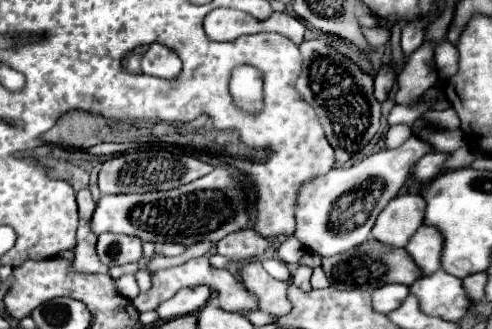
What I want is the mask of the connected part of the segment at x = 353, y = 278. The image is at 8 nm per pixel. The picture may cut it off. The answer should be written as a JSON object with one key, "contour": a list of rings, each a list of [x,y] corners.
{"contour":[[[368,240],[366,244],[360,244],[358,248],[352,248],[350,252],[342,252],[340,256],[332,258],[322,258],[322,270],[330,284],[338,290],[352,290],[352,288],[362,288],[372,292],[374,288],[380,288],[382,284],[406,284],[410,286],[416,278],[420,278],[418,268],[414,262],[410,262],[408,252],[404,248],[390,248],[386,244],[378,244],[376,240]]]}

